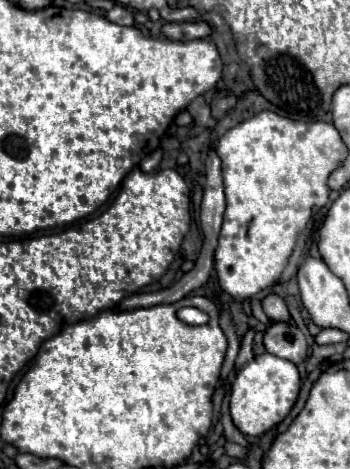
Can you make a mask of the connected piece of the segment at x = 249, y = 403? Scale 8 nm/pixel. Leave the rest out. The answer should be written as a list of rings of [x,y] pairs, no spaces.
[[[264,352],[256,356],[246,368],[242,368],[232,384],[232,396],[230,396],[232,420],[242,434],[260,436],[272,430],[288,416],[290,408],[298,398],[298,392],[300,392],[298,368],[288,360]]]

